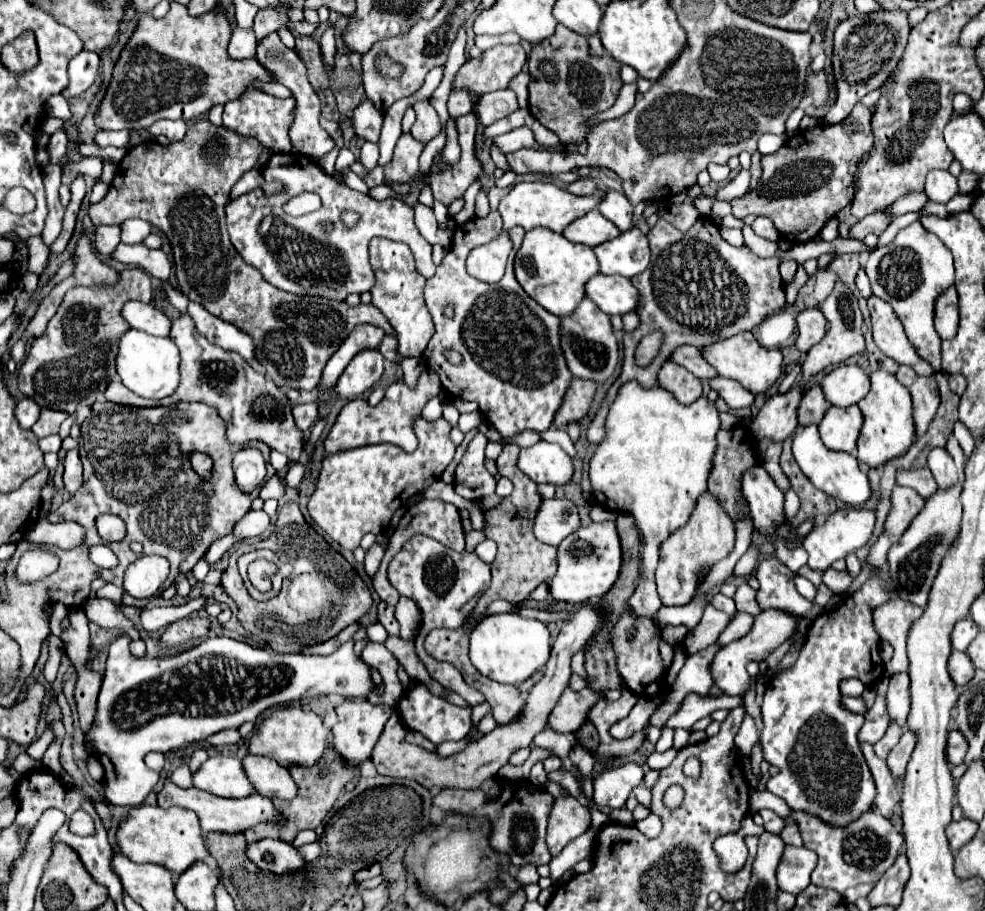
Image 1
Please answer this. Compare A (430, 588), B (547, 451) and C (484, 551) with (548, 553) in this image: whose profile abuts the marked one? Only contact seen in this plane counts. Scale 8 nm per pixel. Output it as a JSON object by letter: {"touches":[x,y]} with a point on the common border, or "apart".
{"A":{"touches":[483,592]},"B":{"touches":[521,470]},"C":{"touches":[496,548]}}

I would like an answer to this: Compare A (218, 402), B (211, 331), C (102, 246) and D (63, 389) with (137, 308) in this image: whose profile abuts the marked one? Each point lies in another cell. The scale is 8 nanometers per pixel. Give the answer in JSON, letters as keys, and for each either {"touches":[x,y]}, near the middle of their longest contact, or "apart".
{"A":{"touches":[170,327]},"B":"apart","C":"apart","D":{"touches":[126,302]}}

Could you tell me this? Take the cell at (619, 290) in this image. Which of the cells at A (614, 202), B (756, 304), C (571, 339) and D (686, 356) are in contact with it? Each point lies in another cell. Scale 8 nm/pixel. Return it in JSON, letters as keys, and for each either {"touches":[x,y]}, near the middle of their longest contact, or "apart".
{"A":"apart","B":{"touches":[637,291]},"C":{"touches":[597,306]},"D":"apart"}

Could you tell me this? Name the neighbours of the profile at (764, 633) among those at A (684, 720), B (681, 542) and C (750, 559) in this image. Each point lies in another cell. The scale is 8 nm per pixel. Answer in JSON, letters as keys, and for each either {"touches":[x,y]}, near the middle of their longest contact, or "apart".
{"A":{"touches":[734,694]},"B":"apart","C":"apart"}

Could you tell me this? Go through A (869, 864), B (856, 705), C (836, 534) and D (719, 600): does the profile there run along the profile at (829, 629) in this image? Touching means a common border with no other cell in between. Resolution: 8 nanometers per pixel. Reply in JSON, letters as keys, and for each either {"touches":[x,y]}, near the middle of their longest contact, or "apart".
{"A":{"touches":[828,821]},"B":{"touches":[849,708]},"C":"apart","D":"apart"}

